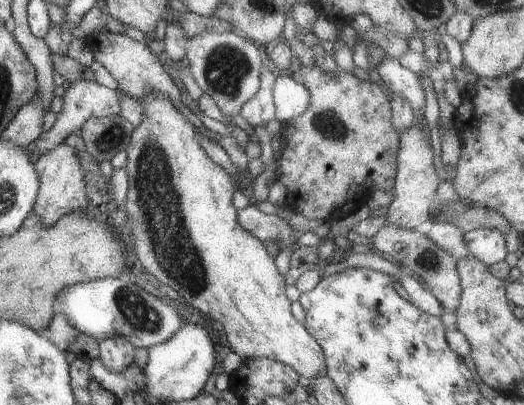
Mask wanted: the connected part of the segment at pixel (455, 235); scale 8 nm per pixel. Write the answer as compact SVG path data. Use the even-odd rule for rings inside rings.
M430 222L426 224L423 230L435 245L447 251L455 260L473 258L473 256L469 255L469 249L467 249L467 245L463 241L465 231L461 228L443 222Z

